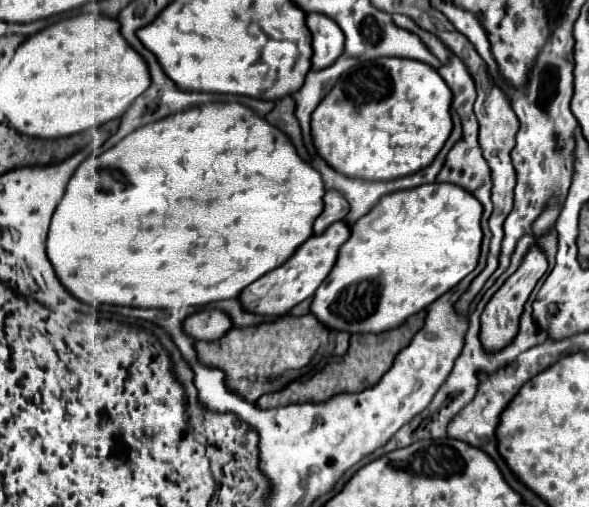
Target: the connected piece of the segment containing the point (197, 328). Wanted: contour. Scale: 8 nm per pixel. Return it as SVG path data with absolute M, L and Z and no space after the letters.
M204 309L184 321L184 331L196 341L220 339L228 329L232 329L232 319L220 309Z

